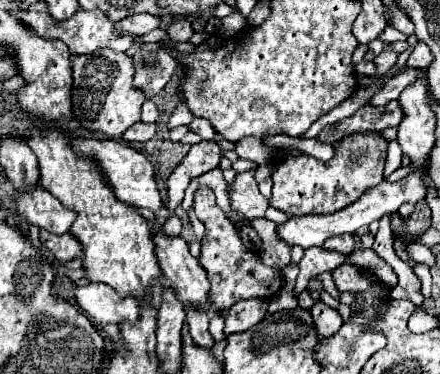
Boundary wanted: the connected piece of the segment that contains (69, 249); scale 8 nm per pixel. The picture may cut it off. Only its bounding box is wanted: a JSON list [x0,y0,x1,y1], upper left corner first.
[39,231,81,263]

